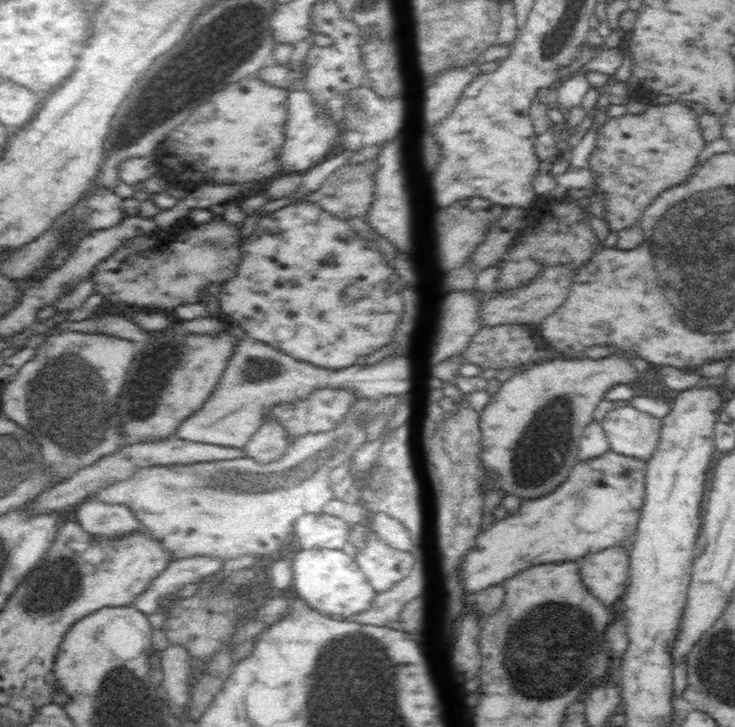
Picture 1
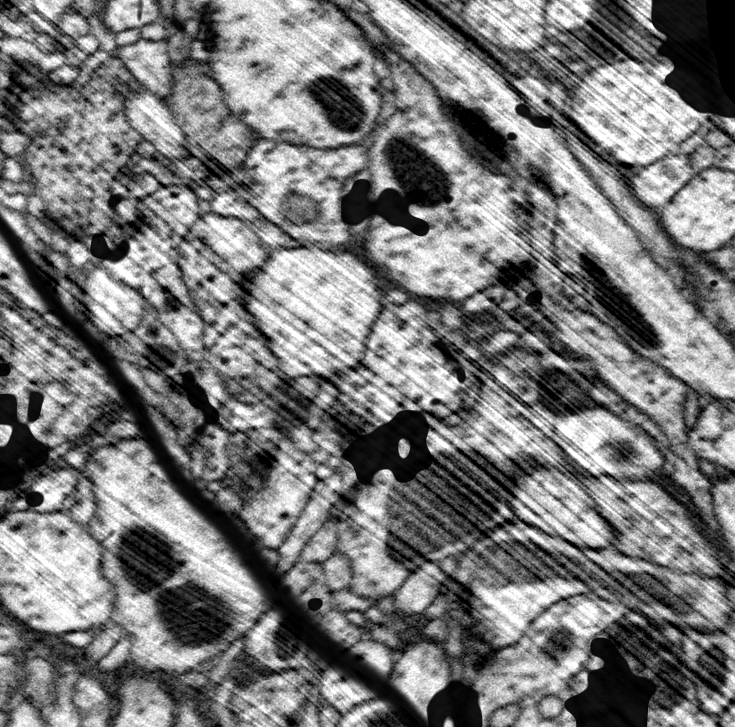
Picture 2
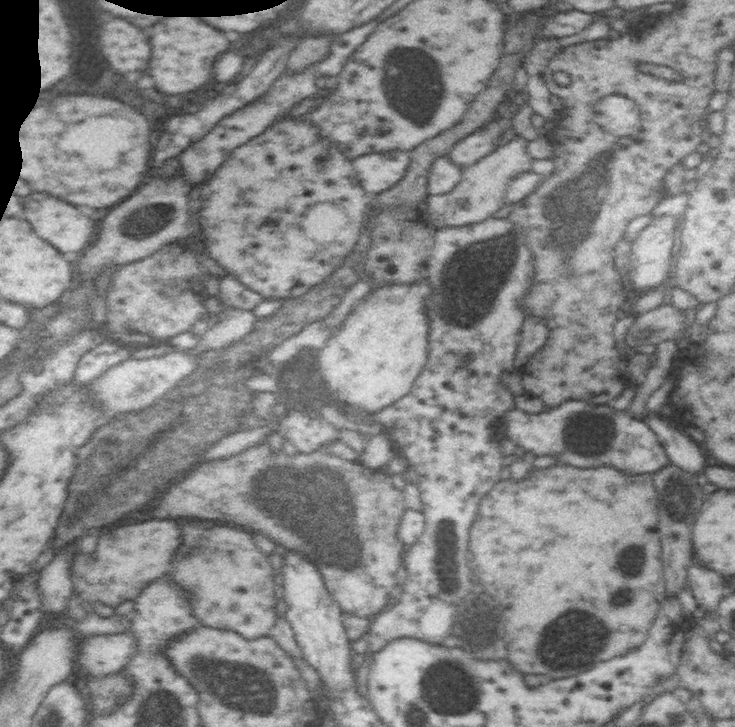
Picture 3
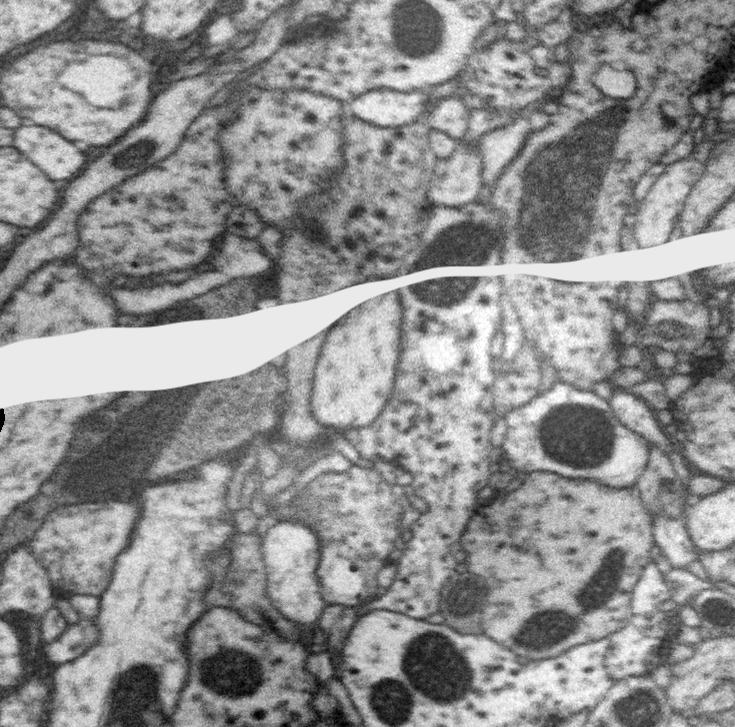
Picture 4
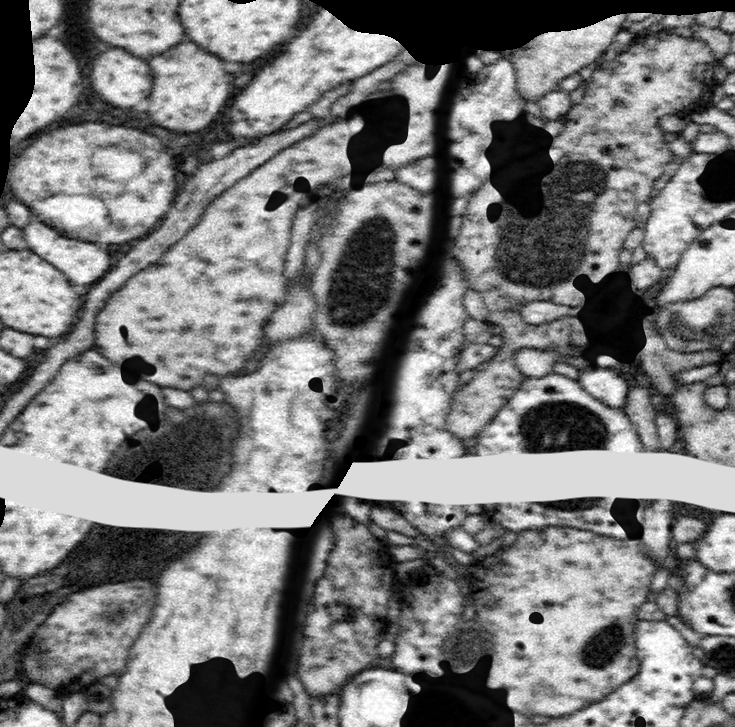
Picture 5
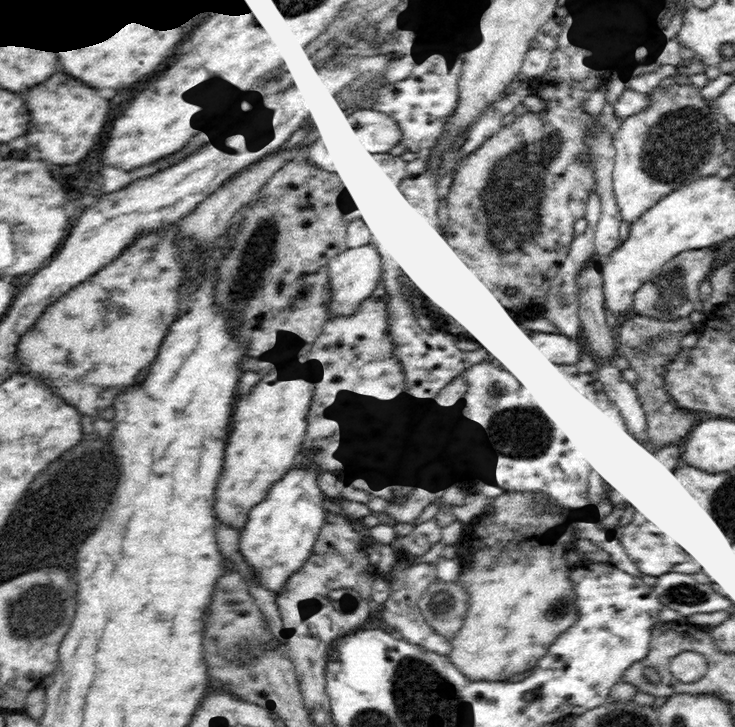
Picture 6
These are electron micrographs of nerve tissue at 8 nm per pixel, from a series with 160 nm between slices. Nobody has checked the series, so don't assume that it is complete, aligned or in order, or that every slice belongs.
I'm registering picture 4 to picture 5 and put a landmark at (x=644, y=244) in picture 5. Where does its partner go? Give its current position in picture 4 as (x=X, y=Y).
(x=644, y=215)

